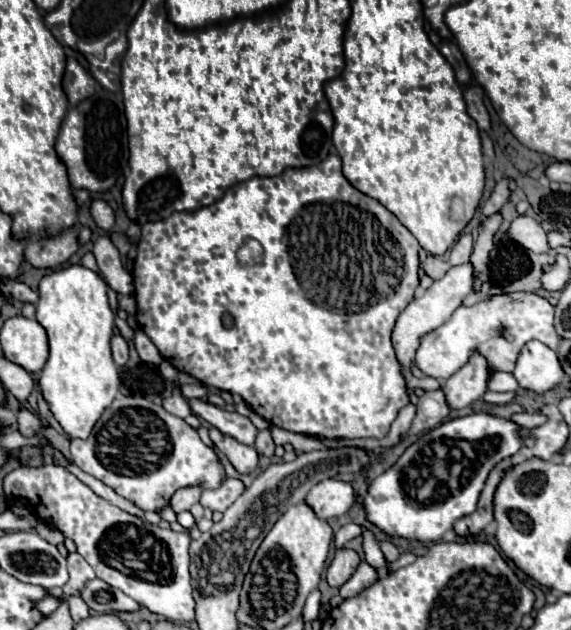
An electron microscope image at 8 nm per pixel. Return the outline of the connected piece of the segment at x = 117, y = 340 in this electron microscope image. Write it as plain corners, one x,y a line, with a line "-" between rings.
120,335
112,337
112,355
114,355
114,363
118,367
122,367
128,361
128,345

